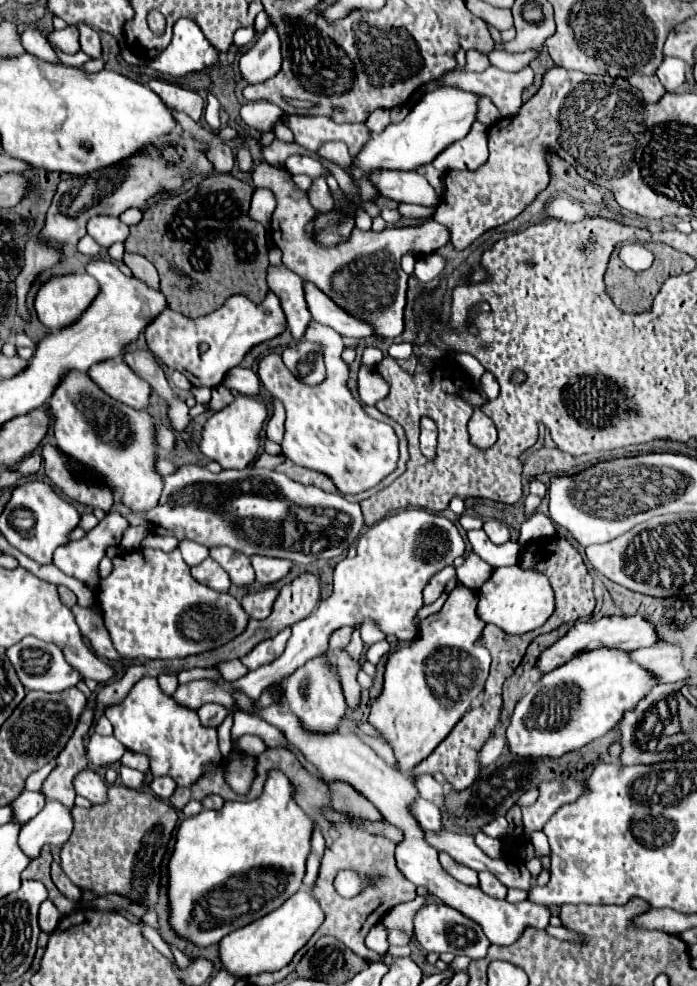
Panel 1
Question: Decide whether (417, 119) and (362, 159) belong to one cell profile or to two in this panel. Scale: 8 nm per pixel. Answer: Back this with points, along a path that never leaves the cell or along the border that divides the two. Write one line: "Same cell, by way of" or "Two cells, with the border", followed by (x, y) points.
Same cell, by way of (408, 153)

